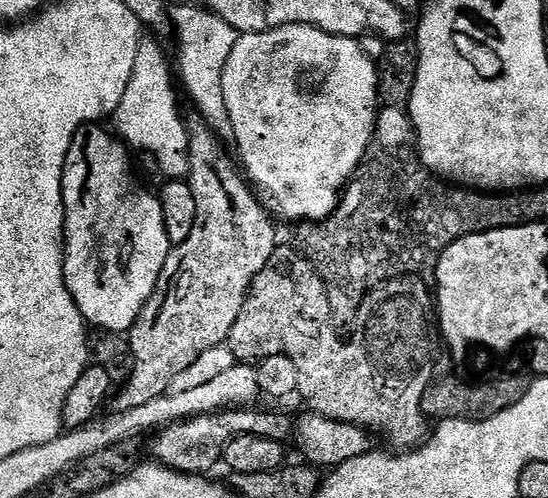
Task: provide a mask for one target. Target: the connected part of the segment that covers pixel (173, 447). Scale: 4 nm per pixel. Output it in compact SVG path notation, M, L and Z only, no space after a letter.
M235 406L229 410L221 412L209 412L203 416L194 416L190 420L177 420L174 424L168 424L157 433L158 436L151 442L150 448L154 451L153 459L165 468L174 468L178 472L187 474L210 474L217 464L223 463L226 455L226 447L228 442L232 442L232 438L243 436L244 434L256 434L264 438L272 438L273 440L282 440L285 432L289 430L290 424L282 416L277 416L274 412L257 412L254 406Z

